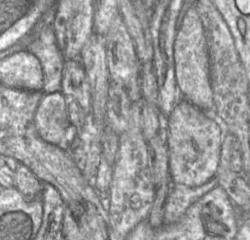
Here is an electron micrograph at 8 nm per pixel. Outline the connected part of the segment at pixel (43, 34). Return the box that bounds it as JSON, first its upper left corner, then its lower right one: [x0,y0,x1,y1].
[27,26,65,93]

